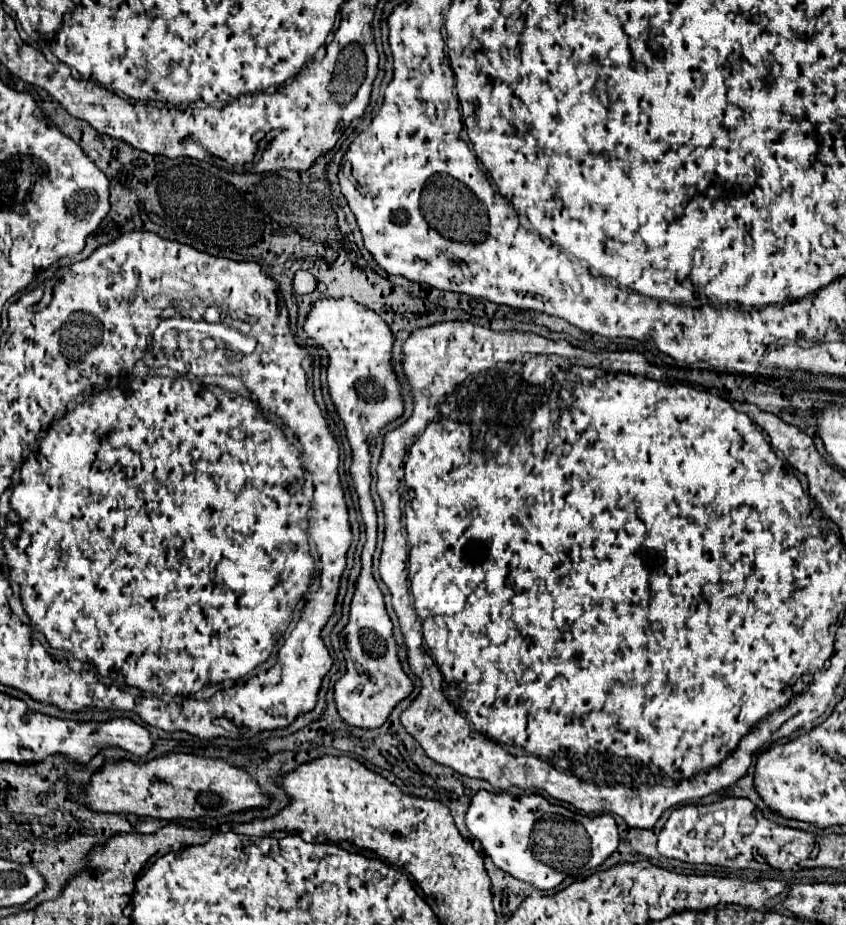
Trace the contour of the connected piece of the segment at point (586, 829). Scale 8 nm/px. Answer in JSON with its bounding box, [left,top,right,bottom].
[467,790,619,890]

